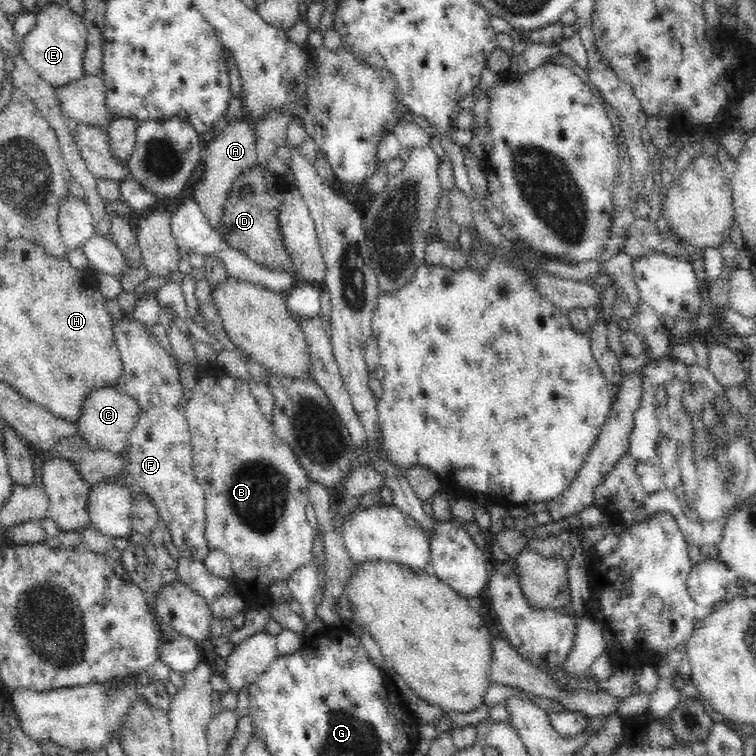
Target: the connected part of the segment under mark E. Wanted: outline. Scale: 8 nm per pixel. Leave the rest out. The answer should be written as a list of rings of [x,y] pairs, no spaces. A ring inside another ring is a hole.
[[[46,5],[37,12],[34,28],[23,39],[23,58],[53,87],[64,86],[85,77],[84,61],[87,47],[87,26],[80,15],[64,5]]]

